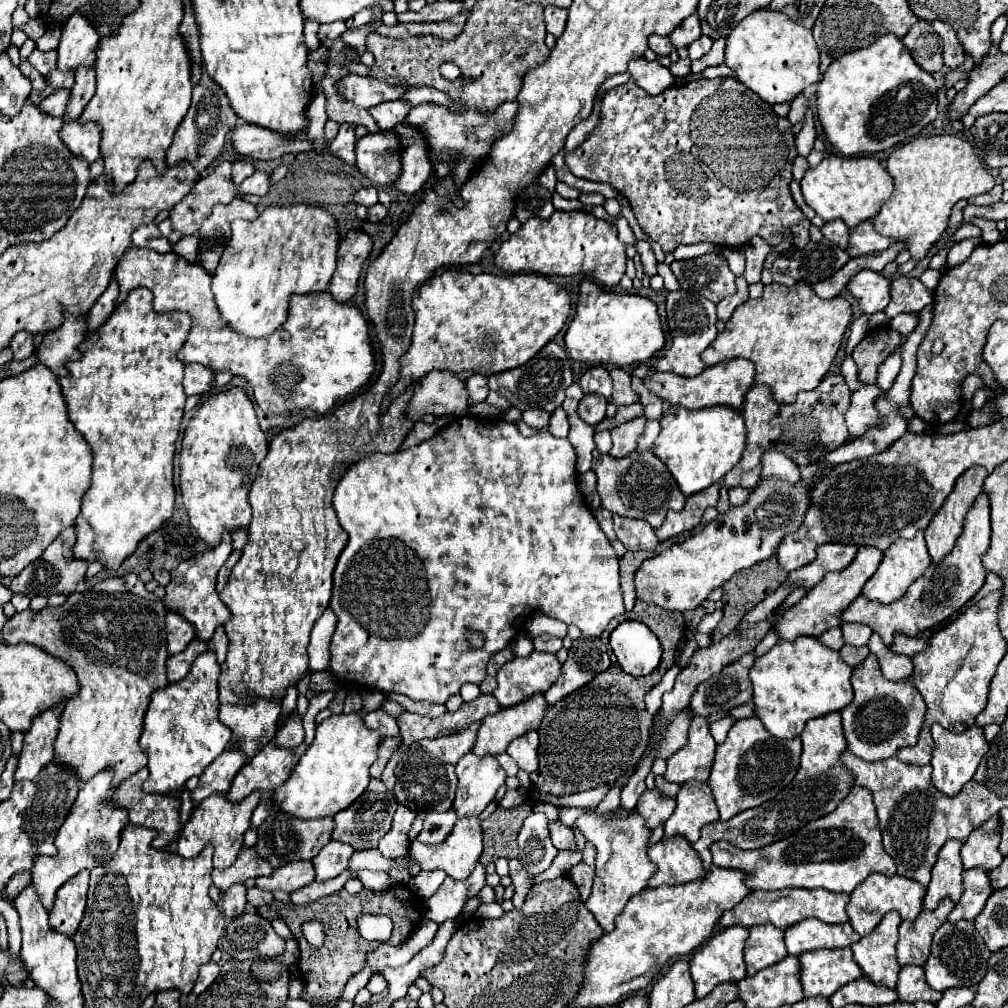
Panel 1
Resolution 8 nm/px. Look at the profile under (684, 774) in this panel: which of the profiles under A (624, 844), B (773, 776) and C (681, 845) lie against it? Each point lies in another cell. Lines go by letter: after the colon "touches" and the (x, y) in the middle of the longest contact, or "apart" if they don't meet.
A: apart
B: touches (712, 762)
C: apart

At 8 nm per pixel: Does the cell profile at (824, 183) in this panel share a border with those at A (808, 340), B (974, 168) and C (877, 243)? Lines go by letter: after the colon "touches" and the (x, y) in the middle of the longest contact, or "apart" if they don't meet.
A: apart
B: touches (890, 194)
C: touches (859, 223)

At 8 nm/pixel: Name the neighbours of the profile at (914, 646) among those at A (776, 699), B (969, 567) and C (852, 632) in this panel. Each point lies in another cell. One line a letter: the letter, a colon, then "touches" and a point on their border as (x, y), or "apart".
A: apart
B: touches (905, 634)
C: apart

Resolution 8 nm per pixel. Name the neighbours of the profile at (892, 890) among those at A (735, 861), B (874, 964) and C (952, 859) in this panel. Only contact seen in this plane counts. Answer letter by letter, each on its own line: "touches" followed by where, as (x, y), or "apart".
A: touches (869, 875)
B: touches (882, 918)
C: touches (923, 897)

